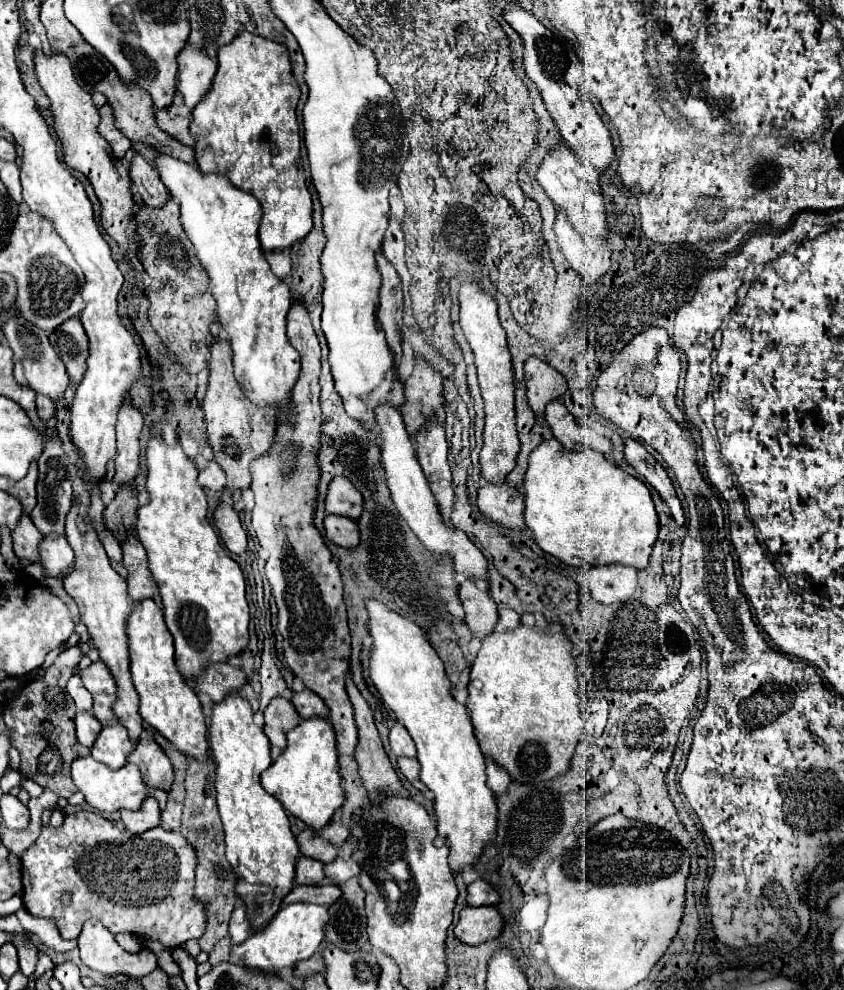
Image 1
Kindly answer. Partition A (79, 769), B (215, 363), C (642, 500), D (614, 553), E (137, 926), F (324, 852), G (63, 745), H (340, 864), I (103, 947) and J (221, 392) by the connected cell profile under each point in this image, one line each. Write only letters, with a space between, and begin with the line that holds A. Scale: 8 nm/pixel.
A
B J
C D
E
F
G
H
I

